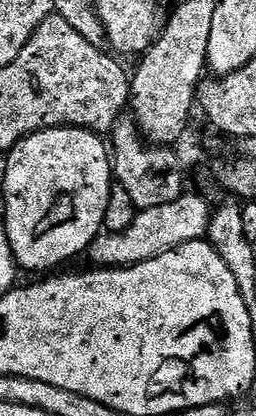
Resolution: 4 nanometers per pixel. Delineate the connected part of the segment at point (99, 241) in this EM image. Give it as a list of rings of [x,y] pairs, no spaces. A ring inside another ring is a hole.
[[[184,192],[180,200],[172,200],[172,204],[164,204],[161,208],[138,211],[132,228],[124,232],[99,234],[88,251],[88,258],[94,261],[91,263],[98,268],[135,266],[144,264],[144,260],[156,260],[156,256],[164,256],[164,252],[172,252],[189,242],[203,241],[210,227],[212,206],[200,195],[190,193]]]

